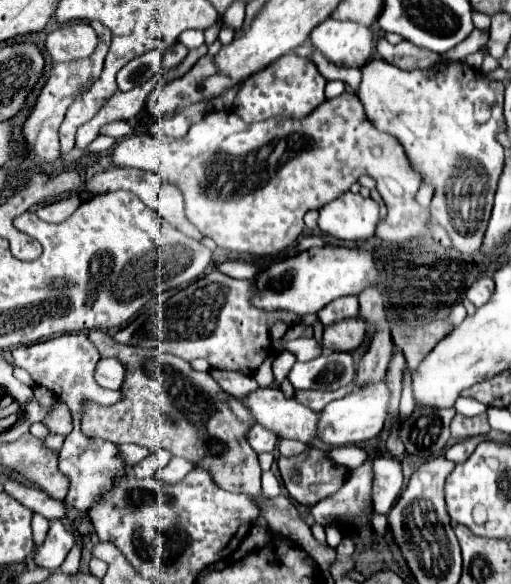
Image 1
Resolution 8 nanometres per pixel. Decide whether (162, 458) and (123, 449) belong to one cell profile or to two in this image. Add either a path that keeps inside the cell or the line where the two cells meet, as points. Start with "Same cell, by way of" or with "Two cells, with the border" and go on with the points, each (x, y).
Two cells, with the border (131, 470), (136, 464), (138, 464), (138, 462), (141, 462), (142, 460), (144, 460), (144, 458), (147, 458), (151, 453)

